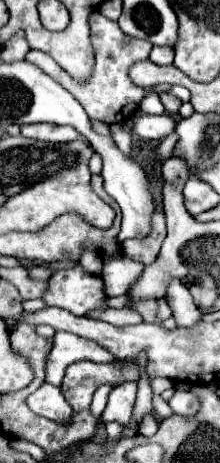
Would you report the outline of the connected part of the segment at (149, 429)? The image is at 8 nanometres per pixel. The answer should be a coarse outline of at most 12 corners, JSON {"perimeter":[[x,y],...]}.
{"perimeter":[[152,413],[144,415],[138,433],[152,437],[158,429],[158,421]]}

